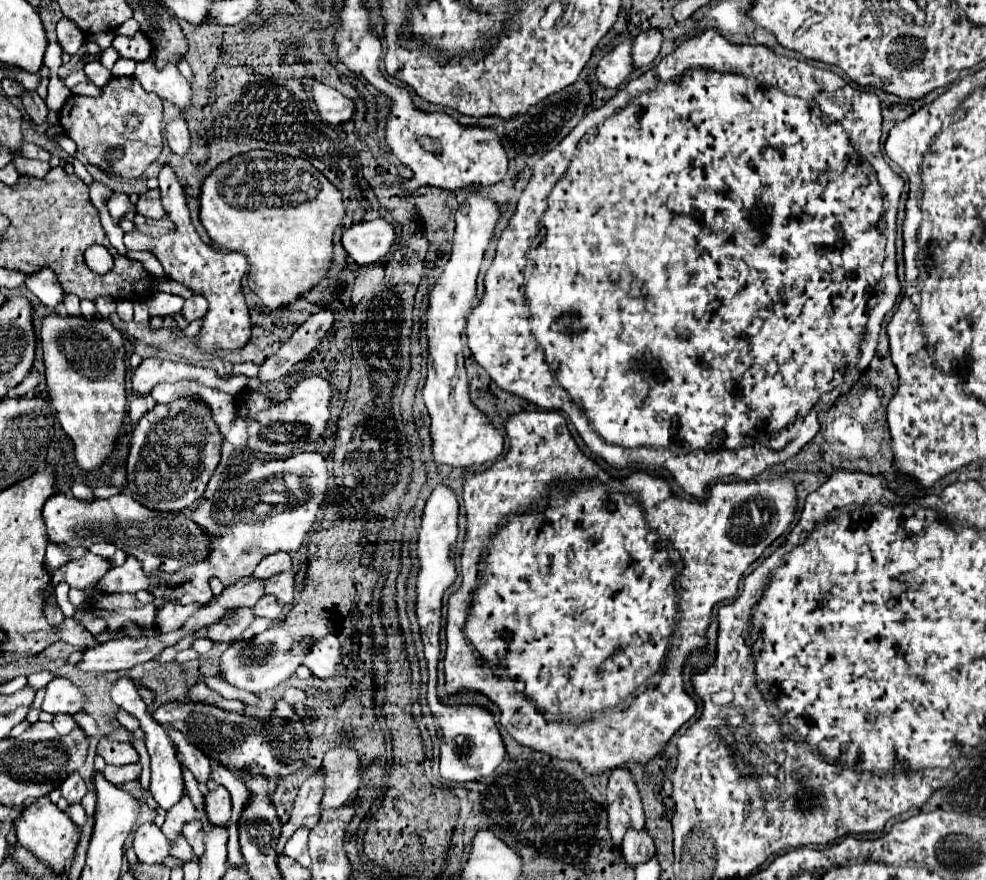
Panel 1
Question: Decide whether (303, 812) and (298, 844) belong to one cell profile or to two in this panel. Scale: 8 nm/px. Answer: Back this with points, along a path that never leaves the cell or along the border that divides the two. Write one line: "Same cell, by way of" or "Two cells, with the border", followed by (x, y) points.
Two cells, with the border (283, 853), (286, 842), (288, 842), (288, 840), (294, 835), (294, 832), (300, 826), (307, 826), (311, 829)

